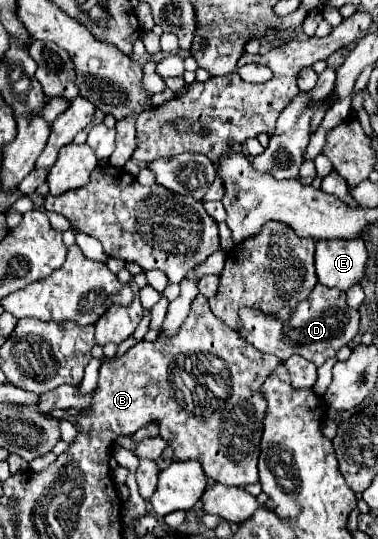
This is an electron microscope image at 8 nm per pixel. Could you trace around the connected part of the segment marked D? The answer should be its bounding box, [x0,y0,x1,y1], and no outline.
[239,285,359,367]

